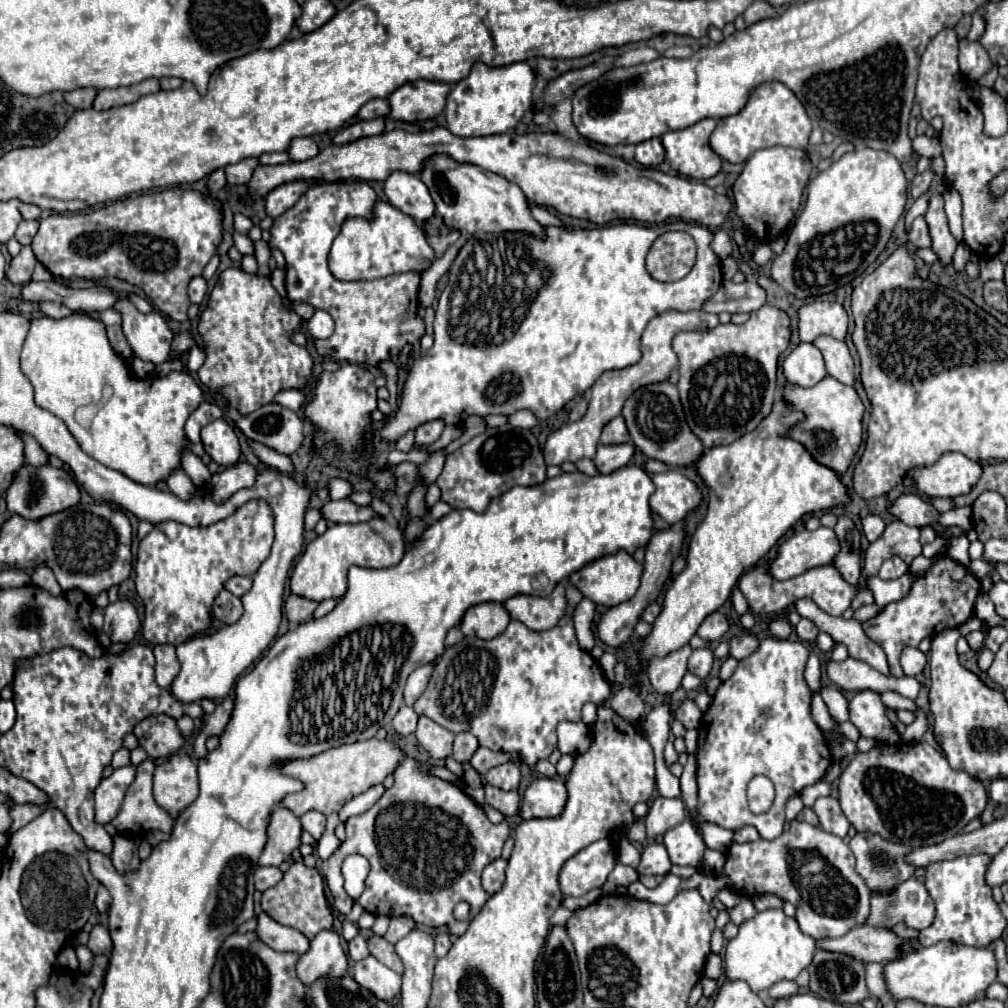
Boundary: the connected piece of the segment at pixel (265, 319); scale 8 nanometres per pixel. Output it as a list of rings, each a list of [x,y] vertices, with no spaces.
[[[226,268],[220,272],[220,278],[216,286],[210,292],[208,306],[200,316],[198,330],[204,338],[204,348],[206,348],[206,362],[198,370],[200,382],[208,386],[212,392],[222,394],[240,414],[250,414],[266,404],[272,402],[276,392],[288,390],[288,388],[302,388],[306,386],[306,378],[312,372],[312,358],[306,348],[296,346],[288,340],[288,334],[298,330],[302,324],[302,318],[292,312],[282,308],[280,294],[274,290],[270,284],[270,278],[266,276],[252,276],[246,274],[242,268]]]

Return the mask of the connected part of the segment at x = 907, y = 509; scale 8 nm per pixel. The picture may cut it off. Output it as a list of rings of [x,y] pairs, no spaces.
[[[906,492],[902,496],[898,496],[894,500],[894,504],[888,508],[888,512],[892,516],[896,516],[898,520],[902,520],[908,526],[928,526],[932,522],[936,522],[938,512],[934,510],[934,506],[930,502],[924,502],[918,494],[914,492]]]

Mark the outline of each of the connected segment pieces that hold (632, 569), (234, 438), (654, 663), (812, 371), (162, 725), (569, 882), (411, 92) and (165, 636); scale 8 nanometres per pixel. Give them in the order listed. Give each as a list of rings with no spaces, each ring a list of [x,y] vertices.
[[[618,550],[616,554],[608,554],[602,556],[590,564],[586,564],[584,568],[580,568],[578,572],[570,574],[568,582],[572,586],[576,586],[584,598],[592,600],[598,606],[604,608],[612,608],[618,606],[620,602],[626,602],[634,596],[634,592],[640,586],[640,576],[642,576],[642,564],[638,564],[630,554],[626,554],[624,550]]]
[[[218,418],[202,428],[202,444],[206,454],[220,466],[228,468],[240,460],[240,440],[226,418]]]
[[[682,646],[680,650],[668,654],[666,658],[652,658],[648,664],[648,678],[654,690],[662,696],[672,694],[680,688],[686,670],[686,662],[692,654],[690,646]]]
[[[800,342],[796,350],[786,356],[782,368],[788,382],[794,386],[814,386],[826,376],[822,352],[806,342]]]
[[[166,714],[144,718],[138,726],[134,726],[134,734],[152,760],[176,754],[186,740],[176,720]]]
[[[602,838],[592,842],[590,846],[582,848],[578,854],[574,854],[560,870],[560,890],[564,896],[584,896],[586,892],[590,892],[592,888],[600,888],[608,874],[612,872],[616,864],[616,854],[614,854],[614,844],[610,838]]]
[[[408,82],[386,98],[390,102],[388,118],[402,122],[436,118],[446,106],[448,92],[450,86],[442,82]]]
[[[254,500],[240,506],[222,522],[190,528],[160,522],[142,538],[136,562],[136,590],[144,602],[142,634],[150,644],[182,644],[212,626],[212,606],[224,582],[232,576],[252,576],[270,556],[274,542],[274,512],[268,502]]]

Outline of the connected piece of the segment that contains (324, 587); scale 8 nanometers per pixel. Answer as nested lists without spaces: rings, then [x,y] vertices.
[[[380,516],[358,524],[334,524],[322,536],[314,538],[306,546],[306,552],[296,562],[290,580],[292,594],[304,596],[314,602],[322,602],[328,598],[342,598],[342,594],[346,594],[346,570],[350,566],[354,564],[364,568],[396,566],[402,560],[404,552],[406,542],[402,530]]]

